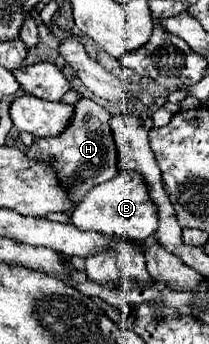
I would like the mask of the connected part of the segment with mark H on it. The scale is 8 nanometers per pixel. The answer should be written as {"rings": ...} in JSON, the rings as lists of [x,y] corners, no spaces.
{"rings":[[[81,96],[73,104],[73,108],[75,112],[69,120],[69,126],[59,136],[35,138],[27,150],[27,156],[49,164],[55,170],[59,186],[67,192],[69,200],[73,204],[79,204],[81,198],[93,186],[105,180],[111,180],[121,170],[119,170],[119,156],[117,156],[117,146],[113,140],[113,130],[109,124],[113,116],[103,106],[93,102],[89,96]]]}

